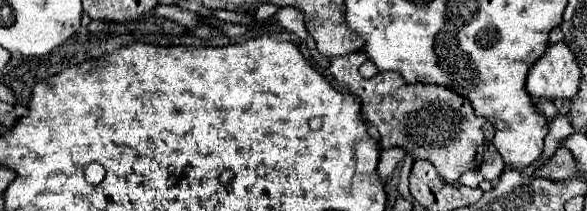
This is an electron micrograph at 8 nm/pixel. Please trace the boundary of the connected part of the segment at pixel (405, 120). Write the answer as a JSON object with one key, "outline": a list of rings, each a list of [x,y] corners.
{"outline":[[[362,51],[333,57],[329,71],[341,89],[359,97],[363,119],[379,131],[381,149],[399,147],[413,159],[425,159],[433,163],[439,175],[449,183],[459,181],[459,177],[469,169],[479,169],[483,161],[481,127],[485,117],[475,115],[469,99],[445,87],[435,87],[435,83],[409,85],[397,71],[385,71],[377,73],[373,79],[363,79],[359,75],[359,67],[368,59]]]}

